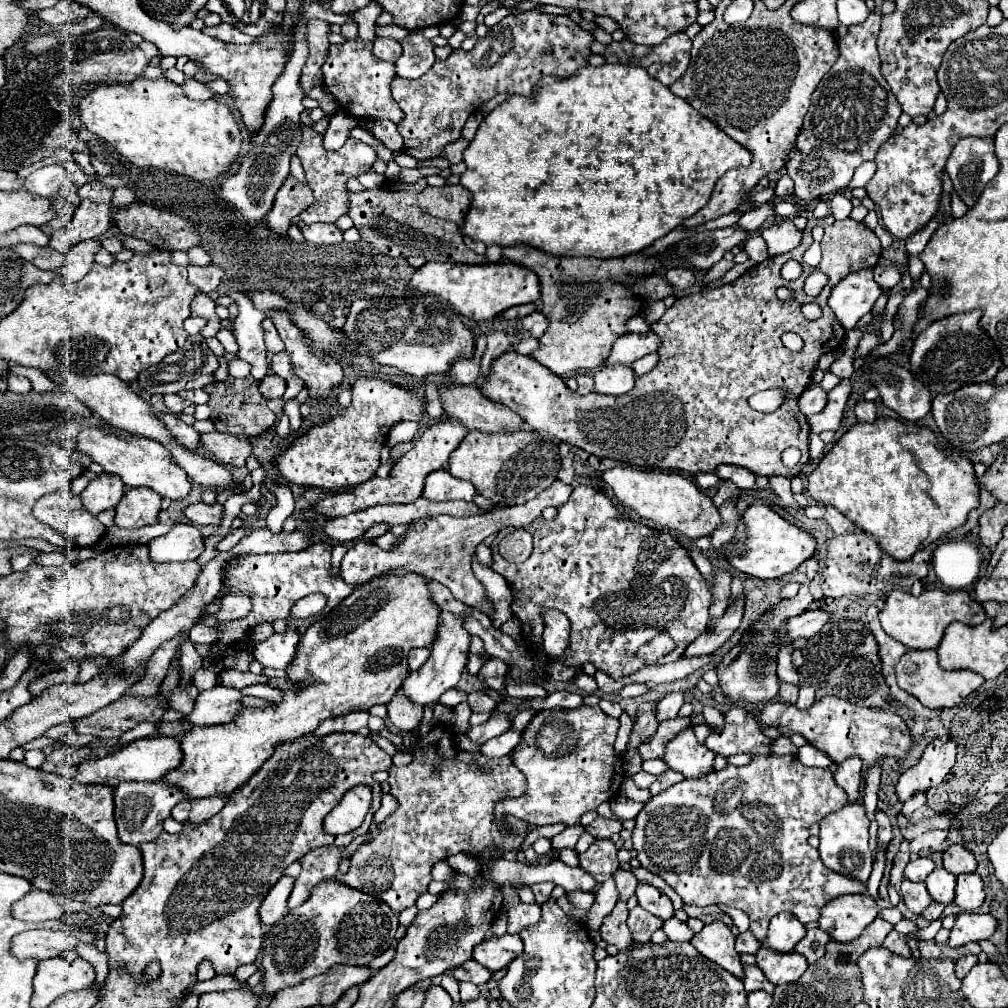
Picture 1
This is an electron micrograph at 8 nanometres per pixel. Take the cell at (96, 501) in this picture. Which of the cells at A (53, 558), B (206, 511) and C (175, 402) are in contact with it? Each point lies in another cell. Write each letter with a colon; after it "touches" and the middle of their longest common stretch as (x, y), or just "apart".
A: apart
B: apart
C: apart

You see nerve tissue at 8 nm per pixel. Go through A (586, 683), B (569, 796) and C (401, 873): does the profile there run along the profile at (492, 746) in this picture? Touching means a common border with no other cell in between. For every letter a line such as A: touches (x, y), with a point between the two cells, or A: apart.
A: apart
B: touches (516, 745)
C: touches (493, 757)

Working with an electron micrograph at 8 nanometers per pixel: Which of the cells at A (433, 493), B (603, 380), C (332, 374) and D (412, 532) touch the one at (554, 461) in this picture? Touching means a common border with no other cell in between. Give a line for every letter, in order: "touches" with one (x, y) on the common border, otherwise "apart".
A: touches (463, 479)
B: apart
C: apart
D: touches (527, 500)

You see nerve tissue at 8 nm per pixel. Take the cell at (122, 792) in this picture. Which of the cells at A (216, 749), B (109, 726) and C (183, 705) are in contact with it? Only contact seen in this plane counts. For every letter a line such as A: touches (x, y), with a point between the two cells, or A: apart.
A: touches (176, 788)
B: apart
C: apart

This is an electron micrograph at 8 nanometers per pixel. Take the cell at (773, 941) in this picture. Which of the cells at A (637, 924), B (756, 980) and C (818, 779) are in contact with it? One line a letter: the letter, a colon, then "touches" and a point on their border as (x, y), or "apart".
A: apart
B: apart
C: touches (777, 914)

